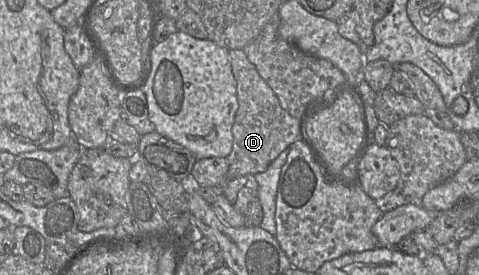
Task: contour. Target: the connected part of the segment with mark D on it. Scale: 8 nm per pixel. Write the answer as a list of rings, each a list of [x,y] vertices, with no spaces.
[[[229,50],[229,58],[236,80],[238,109],[232,126],[233,147],[227,157],[226,184],[240,176],[264,172],[283,150],[289,149],[299,139],[301,125],[298,119],[281,107],[277,96],[248,60],[244,50]]]

